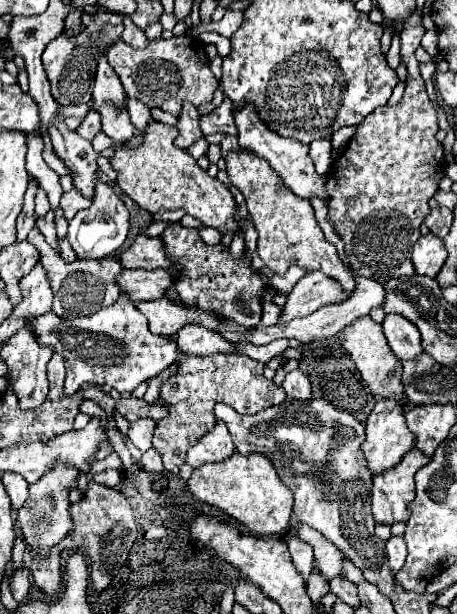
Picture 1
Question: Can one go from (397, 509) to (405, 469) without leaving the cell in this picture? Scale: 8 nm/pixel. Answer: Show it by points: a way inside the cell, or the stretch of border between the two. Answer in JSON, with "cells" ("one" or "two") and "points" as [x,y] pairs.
{"cells":"one","points":[[400,487]]}

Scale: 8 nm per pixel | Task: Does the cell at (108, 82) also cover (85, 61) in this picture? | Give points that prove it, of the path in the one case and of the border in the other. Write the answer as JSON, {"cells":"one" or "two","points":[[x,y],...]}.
{"cells":"two","points":[[92,102],[92,94],[94,91],[94,76],[96,71],[96,60],[98,57],[98,52],[106,52]]}

